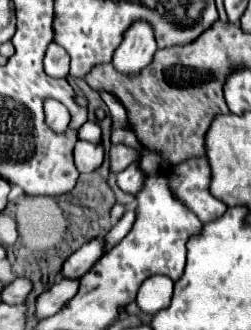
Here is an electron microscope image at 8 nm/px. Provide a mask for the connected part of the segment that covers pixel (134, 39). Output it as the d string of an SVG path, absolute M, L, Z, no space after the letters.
M135 20L135 24L131 24L131 28L123 34L123 42L115 50L111 62L119 72L133 76L151 64L155 50L157 42L151 24L145 20Z

